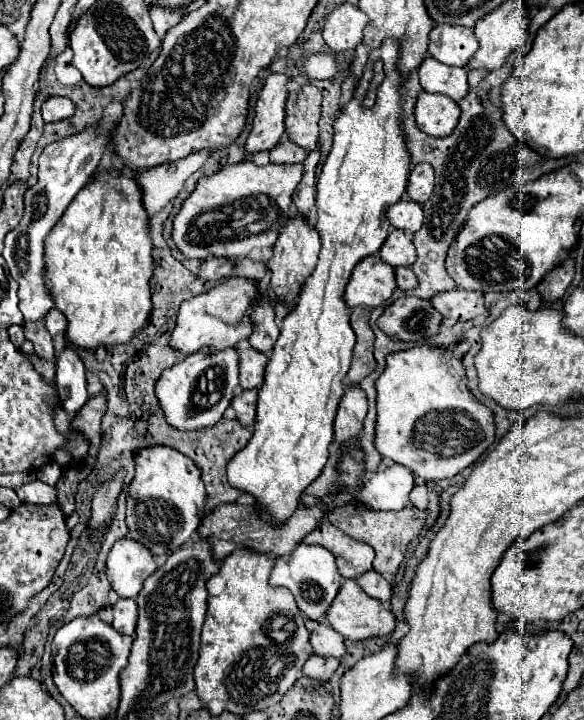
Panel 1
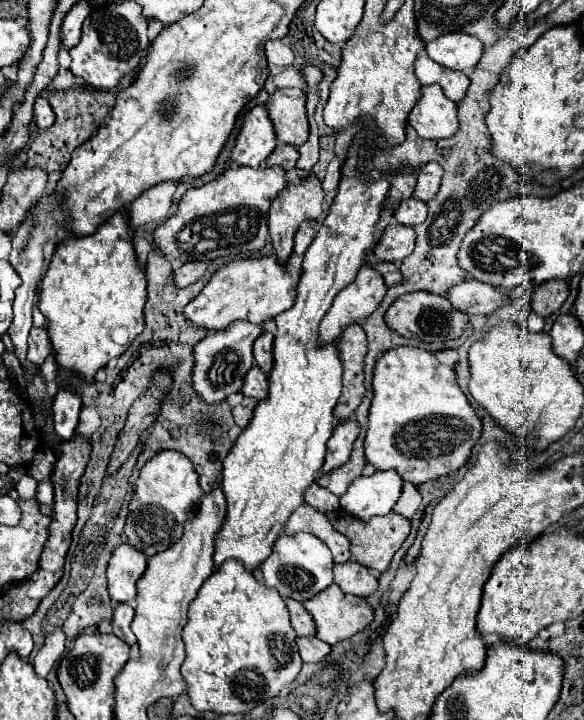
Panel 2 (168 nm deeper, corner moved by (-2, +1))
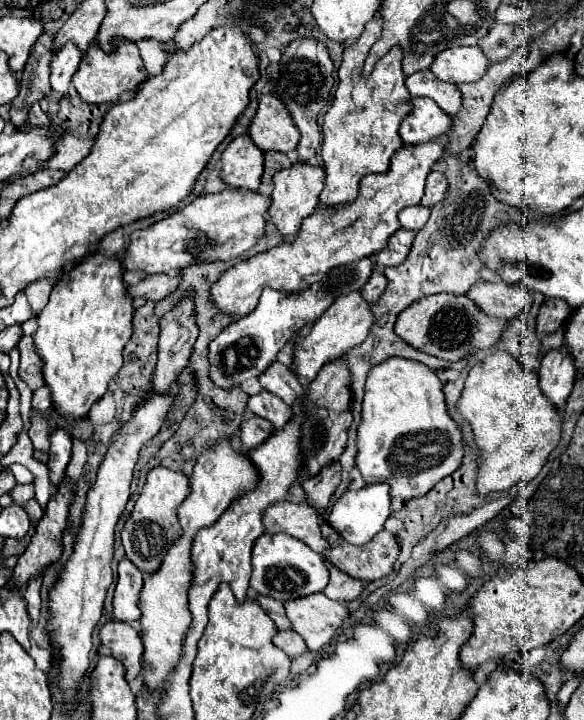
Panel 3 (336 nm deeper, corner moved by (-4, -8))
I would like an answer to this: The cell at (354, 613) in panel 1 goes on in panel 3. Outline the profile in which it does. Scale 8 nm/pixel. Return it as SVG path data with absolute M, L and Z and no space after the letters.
M324 593L288 601L286 615L292 627L308 643L310 651L320 651L336 635L340 625L350 617L346 605L328 599Z

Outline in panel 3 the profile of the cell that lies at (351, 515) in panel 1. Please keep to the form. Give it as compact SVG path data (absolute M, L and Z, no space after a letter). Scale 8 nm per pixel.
M322 523L322 533L324 537L328 539L328 543L332 545L332 551L328 553L328 559L332 561L332 565L336 565L340 571L348 573L350 577L356 577L364 583L370 583L370 581L376 581L376 579L384 579L392 573L394 569L394 563L398 559L398 553L400 553L400 543L398 539L390 533L390 531L380 531L380 535L376 535L376 539L372 539L368 545L352 545L348 541L344 541L338 531L332 529L330 523Z

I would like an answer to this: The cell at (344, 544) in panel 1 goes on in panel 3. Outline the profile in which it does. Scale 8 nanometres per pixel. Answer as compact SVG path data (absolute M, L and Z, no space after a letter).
M290 501L276 503L264 513L264 527L270 535L286 533L296 537L324 557L330 551L330 543L320 531L320 515L310 505L296 505Z

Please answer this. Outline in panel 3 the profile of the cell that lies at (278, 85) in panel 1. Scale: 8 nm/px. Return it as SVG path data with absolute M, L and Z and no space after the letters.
M248 133L236 137L222 153L222 179L230 187L258 191L264 173L264 151Z

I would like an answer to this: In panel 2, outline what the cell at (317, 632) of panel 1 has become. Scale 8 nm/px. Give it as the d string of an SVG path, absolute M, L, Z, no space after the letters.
M284 598L286 606L288 606L288 612L290 612L290 624L294 628L294 632L298 636L316 636L316 630L314 630L314 620L312 616L302 608L300 602L294 602L290 598Z

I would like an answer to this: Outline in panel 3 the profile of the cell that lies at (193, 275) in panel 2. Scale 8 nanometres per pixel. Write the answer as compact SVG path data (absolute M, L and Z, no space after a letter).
M172 273L172 275L150 275L148 279L140 281L138 285L130 287L130 295L138 297L138 295L146 295L152 301L160 301L164 297L168 297L170 293L174 293L178 289L182 281L182 275Z

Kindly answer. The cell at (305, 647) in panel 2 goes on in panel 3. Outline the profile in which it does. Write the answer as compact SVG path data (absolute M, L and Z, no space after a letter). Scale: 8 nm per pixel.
M280 631L280 633L276 635L274 643L276 643L286 655L290 655L292 659L298 657L298 655L302 655L302 653L308 653L308 647L306 647L304 639L302 639L296 631Z

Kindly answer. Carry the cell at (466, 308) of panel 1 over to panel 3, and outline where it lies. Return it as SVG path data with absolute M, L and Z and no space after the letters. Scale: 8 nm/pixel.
M498 281L498 283L476 283L466 293L466 297L474 301L484 315L510 321L528 307L532 293L528 293L524 285L512 287L506 285L504 281Z

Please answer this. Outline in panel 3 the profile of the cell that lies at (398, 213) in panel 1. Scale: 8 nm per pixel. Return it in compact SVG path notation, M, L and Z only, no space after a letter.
M422 205L408 207L408 209L400 211L400 215L398 215L400 225L402 225L404 229L410 229L410 231L418 231L418 229L422 229L422 227L426 225L428 217L430 217L430 209L422 207Z

